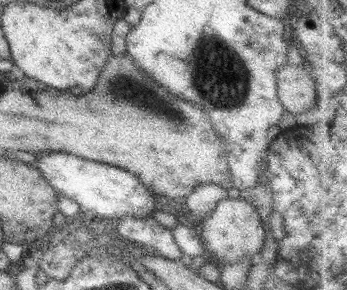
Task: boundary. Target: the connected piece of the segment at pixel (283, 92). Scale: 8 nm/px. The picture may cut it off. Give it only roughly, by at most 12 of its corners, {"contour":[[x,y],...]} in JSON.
{"contour":[[305,65],[276,70],[277,97],[294,115],[313,107],[313,78]]}

